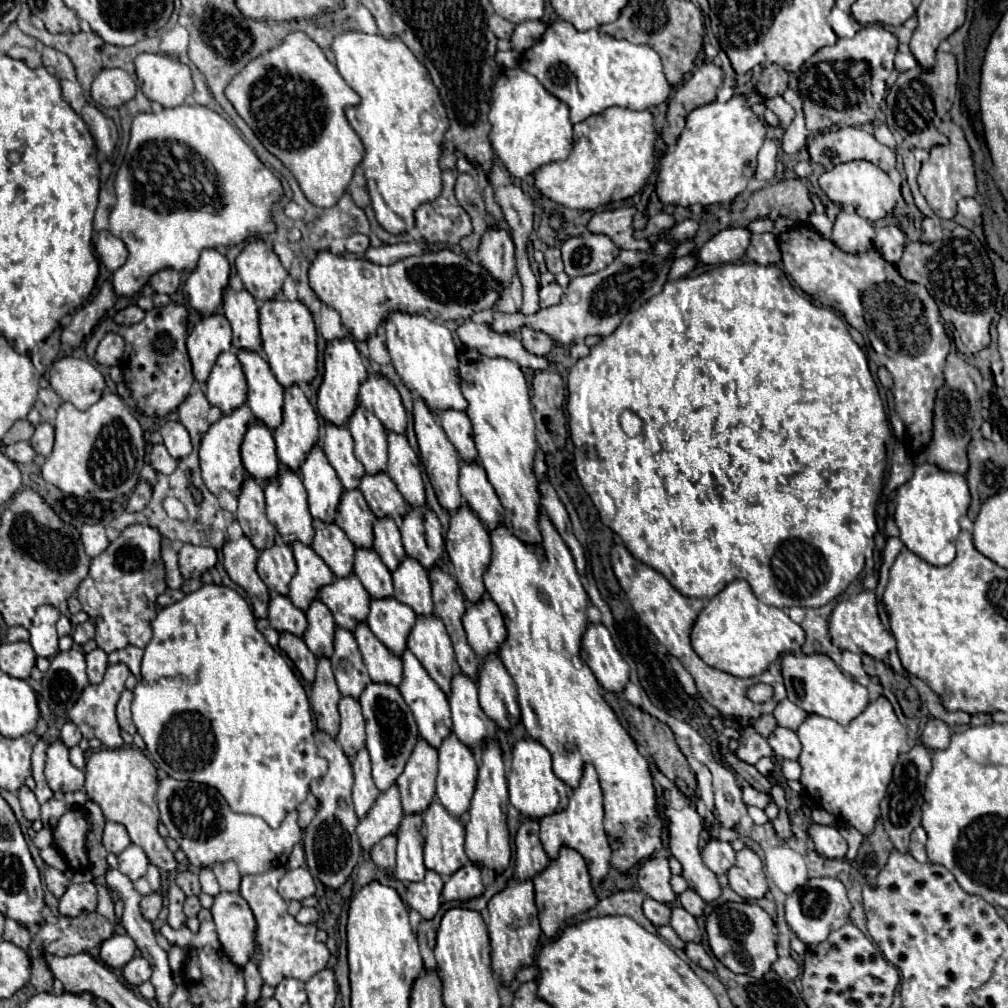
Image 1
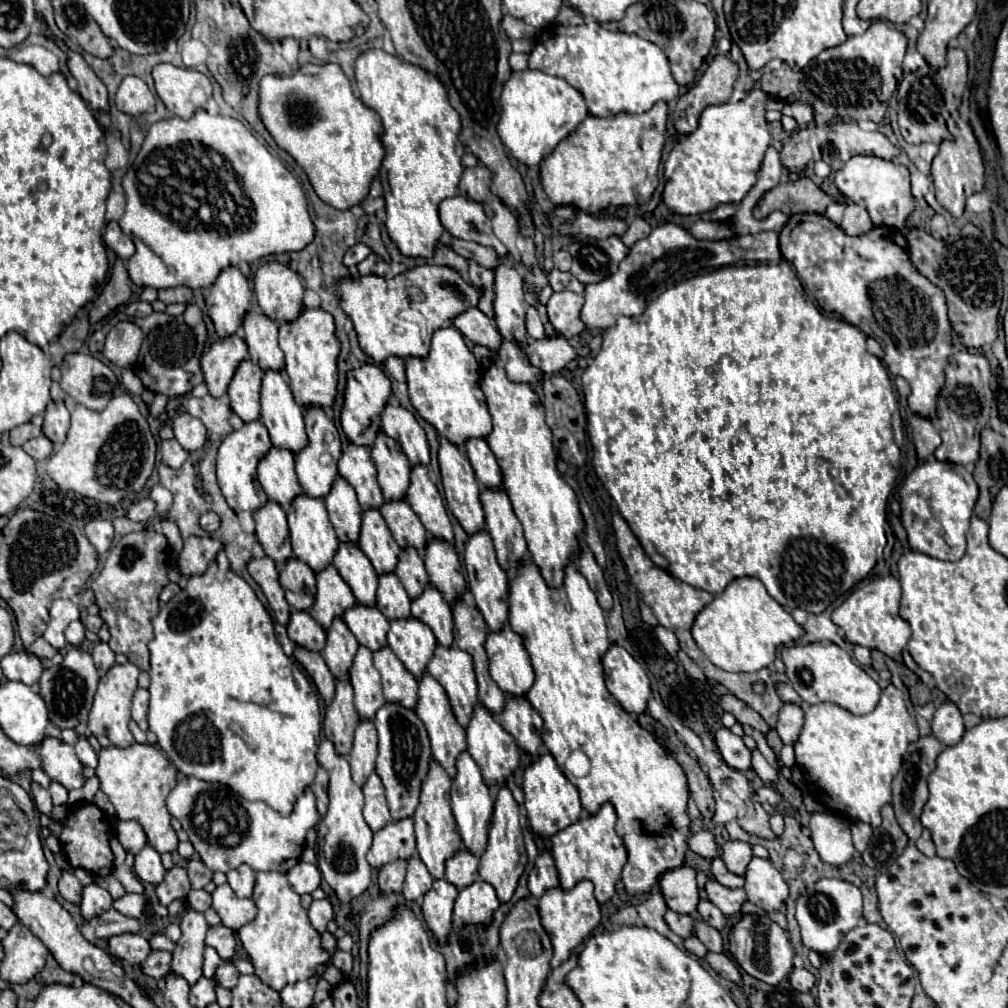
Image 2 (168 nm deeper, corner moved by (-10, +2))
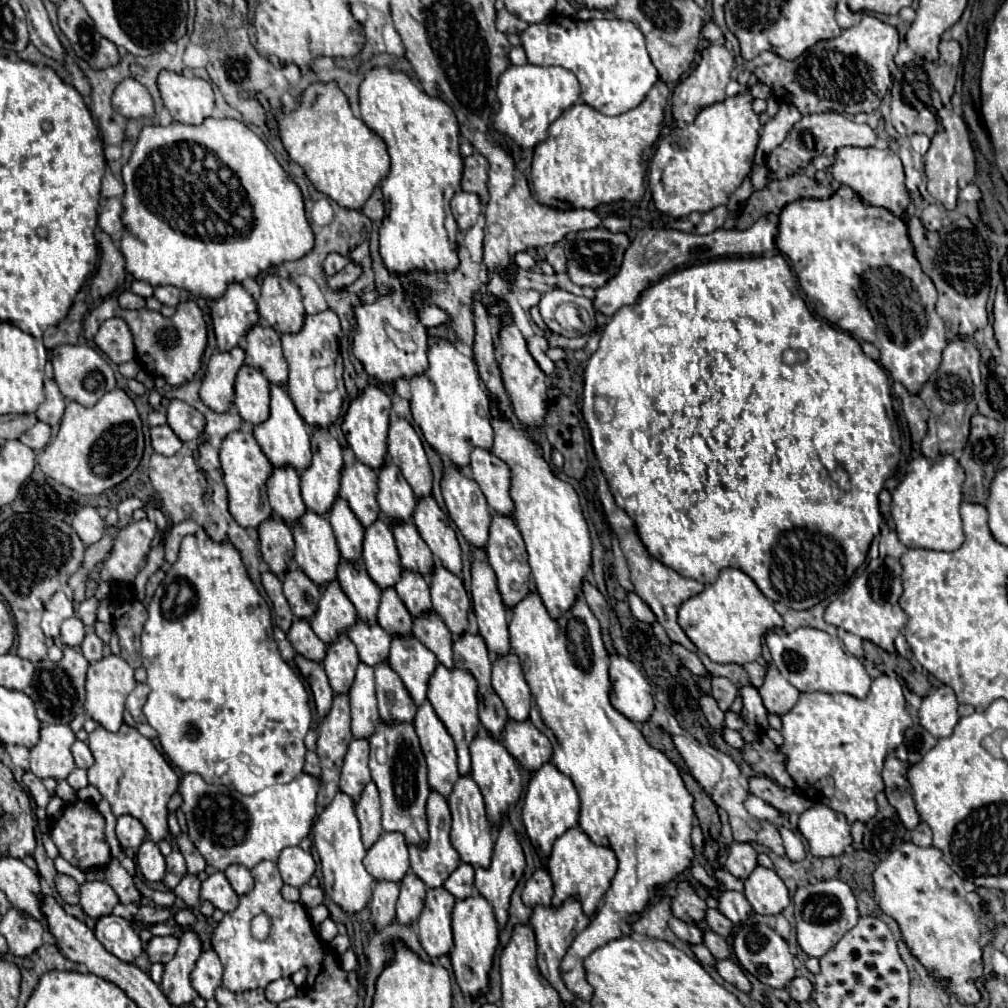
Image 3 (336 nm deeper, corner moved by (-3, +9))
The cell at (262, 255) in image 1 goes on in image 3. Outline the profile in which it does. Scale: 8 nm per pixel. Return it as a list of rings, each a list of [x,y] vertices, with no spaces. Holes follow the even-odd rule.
[[[266,275],[262,279],[262,297],[258,299],[258,313],[280,335],[298,333],[306,317],[300,289],[290,279]]]

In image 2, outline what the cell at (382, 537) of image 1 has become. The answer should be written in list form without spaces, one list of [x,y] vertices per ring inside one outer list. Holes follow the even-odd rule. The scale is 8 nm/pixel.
[[[407,546],[407,548],[401,548],[399,552],[399,562],[397,562],[397,568],[395,568],[395,574],[399,576],[401,584],[405,586],[409,598],[415,598],[417,594],[421,594],[423,586],[427,584],[429,576],[425,572],[425,566],[423,566],[423,558],[421,554]]]

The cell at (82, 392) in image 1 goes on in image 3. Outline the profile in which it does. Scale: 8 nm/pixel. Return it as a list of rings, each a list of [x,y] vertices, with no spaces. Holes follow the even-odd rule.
[[[60,345],[52,349],[52,365],[54,365],[54,381],[58,383],[62,395],[66,399],[78,401],[84,407],[92,407],[106,391],[116,389],[112,367],[96,349],[88,345]]]

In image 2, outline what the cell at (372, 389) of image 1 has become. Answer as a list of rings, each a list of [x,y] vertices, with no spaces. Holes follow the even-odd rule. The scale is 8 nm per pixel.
[[[387,402],[381,412],[381,428],[387,436],[397,440],[411,464],[429,464],[425,430],[417,424],[413,412],[401,408],[397,402]]]

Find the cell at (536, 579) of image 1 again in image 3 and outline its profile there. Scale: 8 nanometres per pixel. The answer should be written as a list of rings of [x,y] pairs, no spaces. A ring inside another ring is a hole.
[[[532,591],[512,609],[508,629],[512,651],[518,655],[524,679],[532,691],[530,721],[550,739],[554,747],[552,763],[558,767],[558,771],[572,779],[580,795],[580,829],[590,837],[592,843],[608,845],[610,849],[614,849],[618,859],[618,873],[604,895],[604,905],[598,909],[590,925],[574,939],[562,961],[562,977],[566,987],[574,991],[580,999],[590,1001],[594,989],[586,981],[584,959],[608,941],[620,939],[624,935],[620,925],[630,923],[630,919],[634,919],[648,907],[650,893],[658,885],[670,883],[690,867],[694,857],[690,837],[694,821],[694,797],[684,787],[678,767],[662,751],[650,747],[640,729],[610,705],[610,653],[604,651],[600,623],[586,603],[576,601],[576,605],[568,613],[564,613],[560,619],[552,619],[538,599],[536,591]]]

